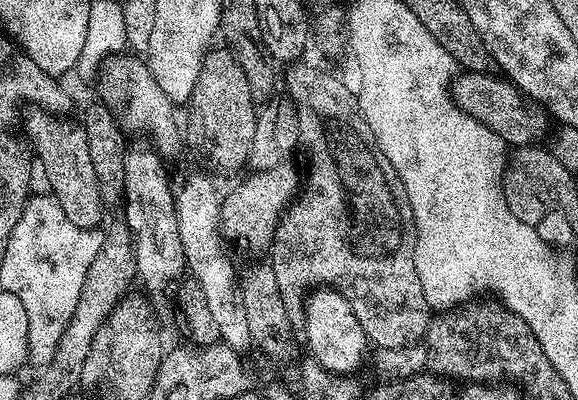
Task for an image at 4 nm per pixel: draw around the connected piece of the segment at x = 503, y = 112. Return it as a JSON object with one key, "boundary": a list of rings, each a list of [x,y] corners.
{"boundary":[[[469,71],[454,75],[451,91],[455,106],[463,110],[463,114],[471,114],[471,118],[484,131],[494,132],[506,145],[529,146],[540,141],[537,139],[545,128],[544,122],[541,121],[542,113],[531,106],[525,93],[517,89],[508,78],[501,74],[493,75],[489,72]]]}

